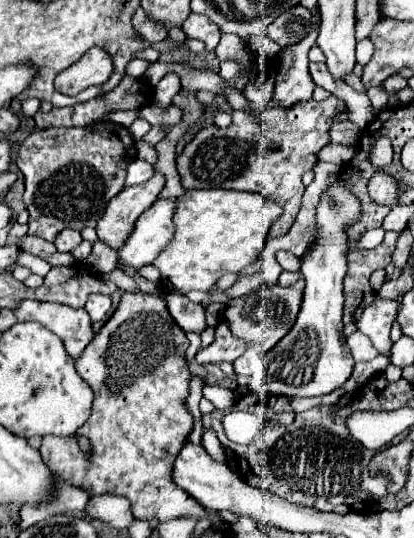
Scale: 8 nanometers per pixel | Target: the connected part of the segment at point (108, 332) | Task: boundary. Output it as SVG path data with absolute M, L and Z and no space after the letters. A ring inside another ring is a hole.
M124 292L114 316L102 326L102 330L94 336L84 354L76 360L78 374L94 392L90 418L74 436L44 436L42 440L40 454L44 462L52 468L52 472L56 472L70 486L86 490L90 496L118 494L128 498L132 514L138 520L168 522L176 518L202 520L210 516L212 510L204 510L202 504L192 500L192 496L188 496L172 480L174 458L188 440L188 434L192 432L192 416L186 412L184 406L190 382L190 372L184 358L186 348L188 338L182 328L172 320L164 300L150 294ZM80 436L90 440L90 454L86 454L78 446L76 440Z

